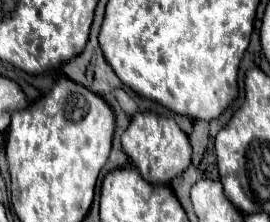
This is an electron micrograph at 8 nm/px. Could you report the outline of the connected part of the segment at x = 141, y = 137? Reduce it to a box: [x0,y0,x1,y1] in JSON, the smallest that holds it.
[122,112,192,184]

